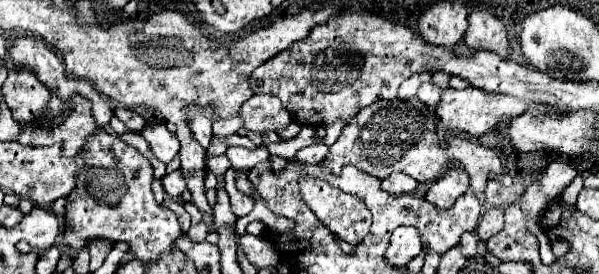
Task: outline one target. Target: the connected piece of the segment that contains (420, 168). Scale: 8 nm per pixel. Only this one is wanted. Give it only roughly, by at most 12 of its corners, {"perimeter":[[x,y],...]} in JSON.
{"perimeter":[[418,97],[376,101],[344,125],[322,165],[420,183],[454,165],[484,193],[496,151],[442,141]]}

